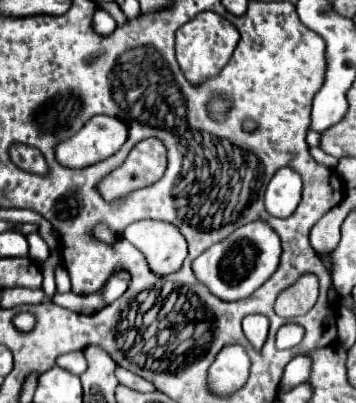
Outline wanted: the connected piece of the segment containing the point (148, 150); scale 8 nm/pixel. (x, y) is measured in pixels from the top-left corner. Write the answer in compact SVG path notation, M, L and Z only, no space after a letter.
M145 139L131 149L127 161L119 169L99 183L99 193L105 201L113 203L137 189L157 183L163 177L165 167L167 155L163 143L159 139Z

